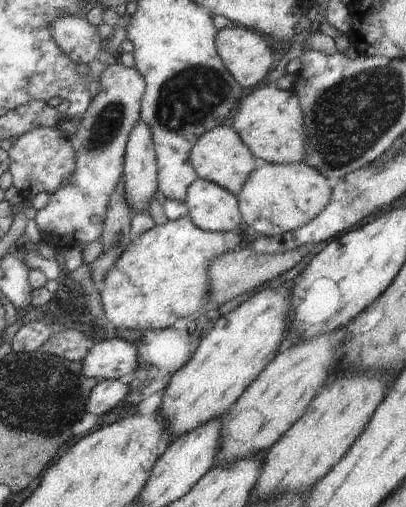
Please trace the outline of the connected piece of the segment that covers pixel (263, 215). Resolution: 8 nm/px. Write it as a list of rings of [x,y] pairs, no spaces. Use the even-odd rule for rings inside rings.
[[[264,162],[260,163],[255,172],[251,172],[243,192],[238,196],[238,204],[244,222],[252,226],[258,235],[281,236],[315,220],[331,204],[333,195],[333,182],[306,162]]]

